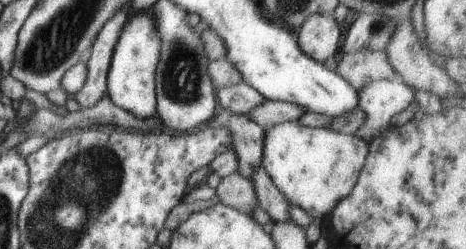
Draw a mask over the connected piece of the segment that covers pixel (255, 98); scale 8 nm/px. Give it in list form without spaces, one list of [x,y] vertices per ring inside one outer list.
[[[241,82],[240,84],[224,86],[215,91],[218,95],[218,103],[224,110],[233,114],[249,114],[256,107],[260,107],[264,101],[268,101],[264,95],[258,93],[253,87]]]

